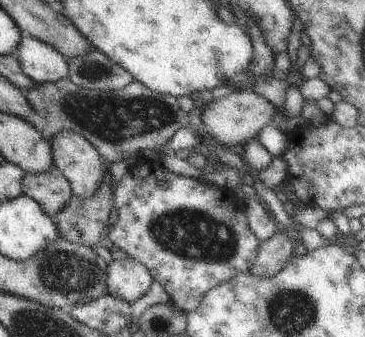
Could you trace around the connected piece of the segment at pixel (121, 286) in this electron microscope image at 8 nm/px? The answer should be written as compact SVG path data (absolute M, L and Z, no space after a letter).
M127 257L107 266L107 291L111 297L134 303L149 291L154 279L140 261Z

